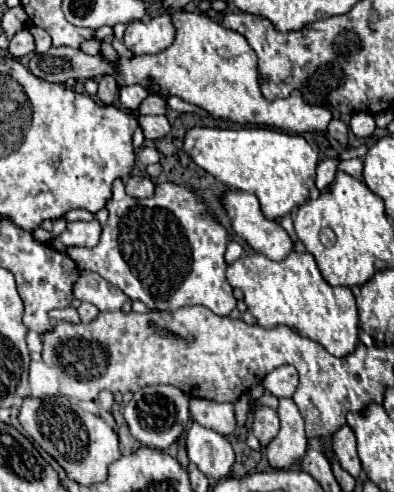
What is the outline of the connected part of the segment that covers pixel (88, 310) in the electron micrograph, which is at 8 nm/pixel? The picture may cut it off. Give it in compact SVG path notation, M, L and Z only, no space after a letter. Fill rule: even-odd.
M81 302L81 306L77 308L77 312L79 312L79 316L81 316L83 322L91 322L99 314L99 310L95 308L95 304L91 304L91 302Z

